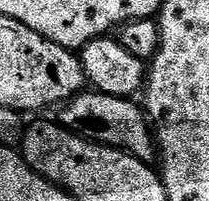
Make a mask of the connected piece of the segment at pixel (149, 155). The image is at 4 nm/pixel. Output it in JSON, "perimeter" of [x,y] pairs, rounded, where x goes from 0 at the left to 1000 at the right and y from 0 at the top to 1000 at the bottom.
{"perimeter":[[[392,458],[287,532],[282,607],[316,647],[397,687],[478,706],[488,726],[541,726],[555,746],[608,746],[679,806],[727,811],[742,786],[742,667],[689,542],[646,512],[636,488]]]}

